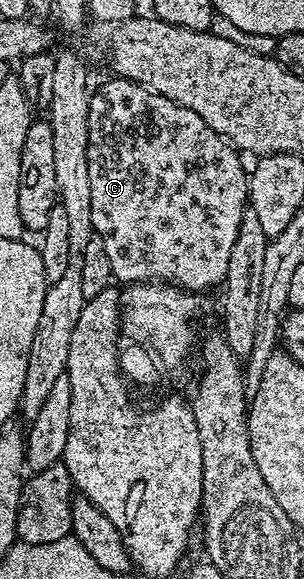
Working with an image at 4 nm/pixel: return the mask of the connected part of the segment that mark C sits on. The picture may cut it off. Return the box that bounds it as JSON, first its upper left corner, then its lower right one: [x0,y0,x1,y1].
[88,76,248,292]

